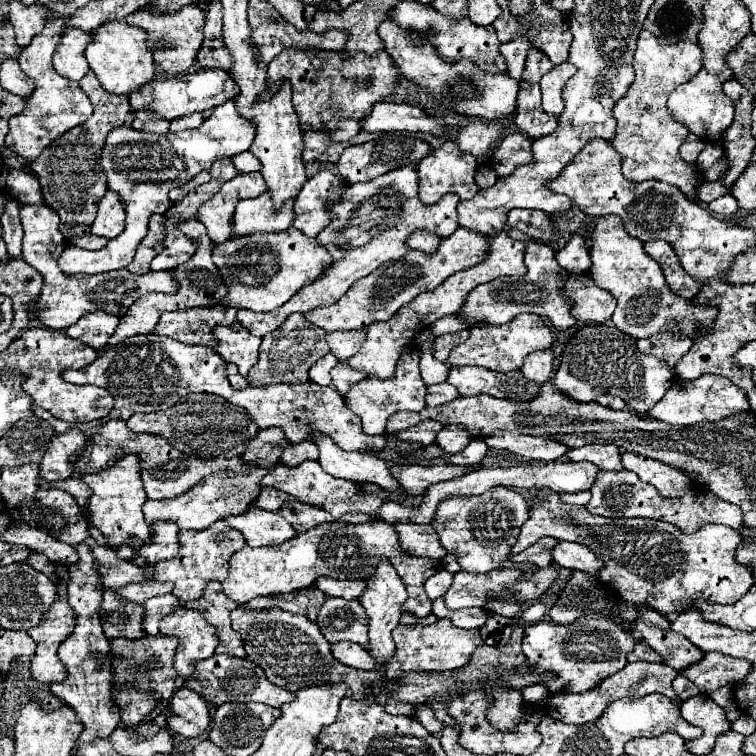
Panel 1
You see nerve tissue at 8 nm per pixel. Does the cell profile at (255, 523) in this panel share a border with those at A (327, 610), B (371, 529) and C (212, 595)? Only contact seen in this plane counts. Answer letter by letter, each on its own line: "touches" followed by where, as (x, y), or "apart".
A: apart
B: touches (272, 546)
C: apart

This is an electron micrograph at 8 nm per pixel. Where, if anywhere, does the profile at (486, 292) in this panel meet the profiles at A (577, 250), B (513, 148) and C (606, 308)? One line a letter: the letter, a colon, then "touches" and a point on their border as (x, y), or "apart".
A: touches (559, 264)
B: apart
C: touches (569, 298)

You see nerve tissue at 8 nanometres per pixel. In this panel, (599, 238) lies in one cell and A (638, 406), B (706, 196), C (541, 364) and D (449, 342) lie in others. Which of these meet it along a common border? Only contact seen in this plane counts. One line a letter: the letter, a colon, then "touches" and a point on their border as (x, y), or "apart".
A: touches (622, 331)
B: apart
C: apart
D: apart

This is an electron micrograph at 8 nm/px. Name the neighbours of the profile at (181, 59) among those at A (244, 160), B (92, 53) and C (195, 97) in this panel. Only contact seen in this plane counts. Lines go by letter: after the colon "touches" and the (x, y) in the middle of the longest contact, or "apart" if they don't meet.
A: apart
B: touches (146, 41)
C: touches (174, 75)

